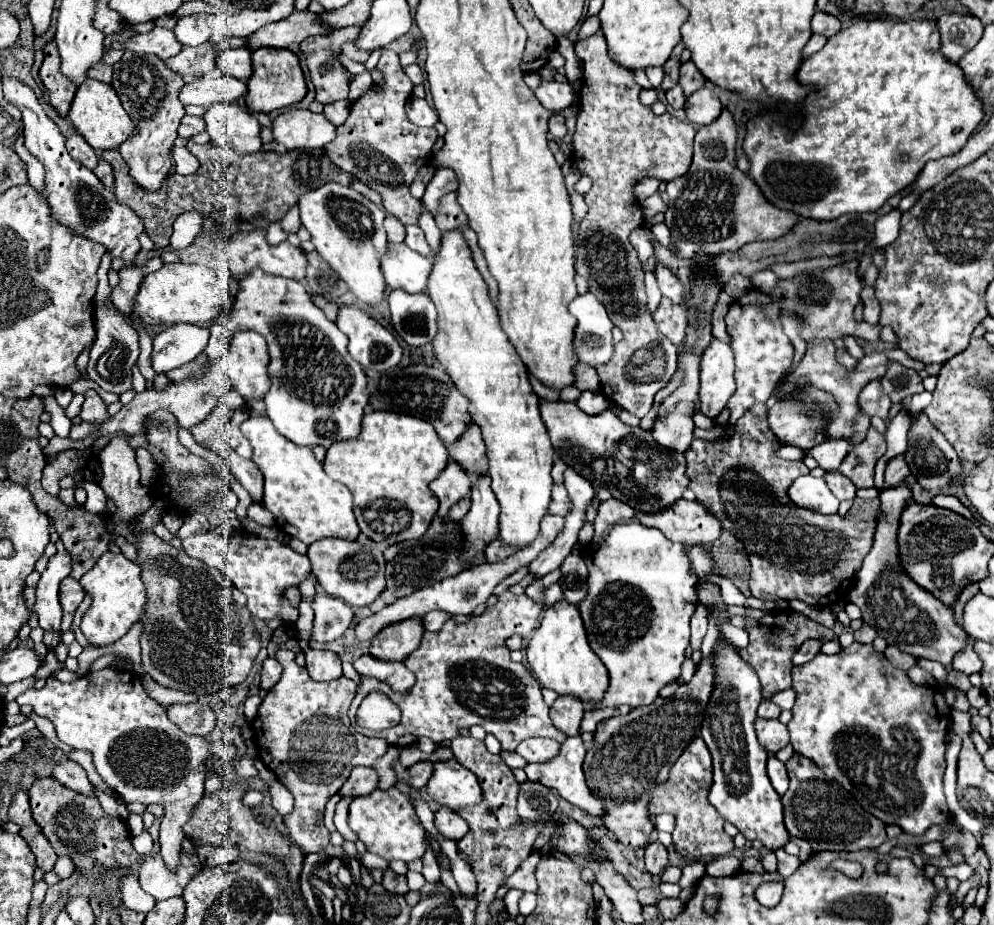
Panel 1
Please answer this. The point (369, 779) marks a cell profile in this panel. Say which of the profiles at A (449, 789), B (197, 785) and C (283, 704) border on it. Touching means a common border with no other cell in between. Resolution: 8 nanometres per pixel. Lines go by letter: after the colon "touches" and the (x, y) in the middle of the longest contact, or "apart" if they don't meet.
A: apart
B: apart
C: touches (350, 774)

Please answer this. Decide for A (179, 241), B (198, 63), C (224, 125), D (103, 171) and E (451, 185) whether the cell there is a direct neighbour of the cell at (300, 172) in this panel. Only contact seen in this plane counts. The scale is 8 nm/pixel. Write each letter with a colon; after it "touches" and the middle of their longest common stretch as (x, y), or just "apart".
A: touches (183, 213)
B: apart
C: touches (234, 148)
D: touches (112, 169)
E: apart

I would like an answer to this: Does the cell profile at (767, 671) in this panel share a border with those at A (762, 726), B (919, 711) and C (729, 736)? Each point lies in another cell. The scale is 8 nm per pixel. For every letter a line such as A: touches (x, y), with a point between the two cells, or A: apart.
A: apart
B: touches (791, 676)
C: touches (754, 671)

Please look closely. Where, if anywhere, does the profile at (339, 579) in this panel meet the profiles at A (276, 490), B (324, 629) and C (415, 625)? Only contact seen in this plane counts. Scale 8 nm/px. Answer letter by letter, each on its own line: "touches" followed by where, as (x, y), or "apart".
A: touches (332, 537)
B: touches (336, 597)
C: apart

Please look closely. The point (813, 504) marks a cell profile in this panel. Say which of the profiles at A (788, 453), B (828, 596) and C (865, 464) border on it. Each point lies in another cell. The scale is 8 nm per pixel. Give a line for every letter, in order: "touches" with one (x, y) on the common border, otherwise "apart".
A: apart
B: touches (801, 507)
C: apart

